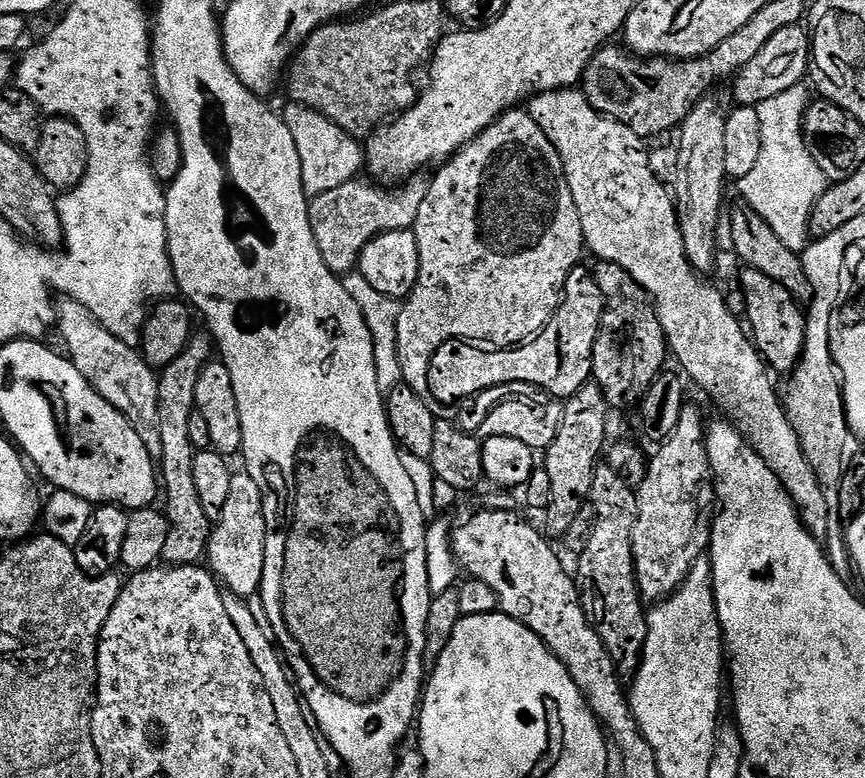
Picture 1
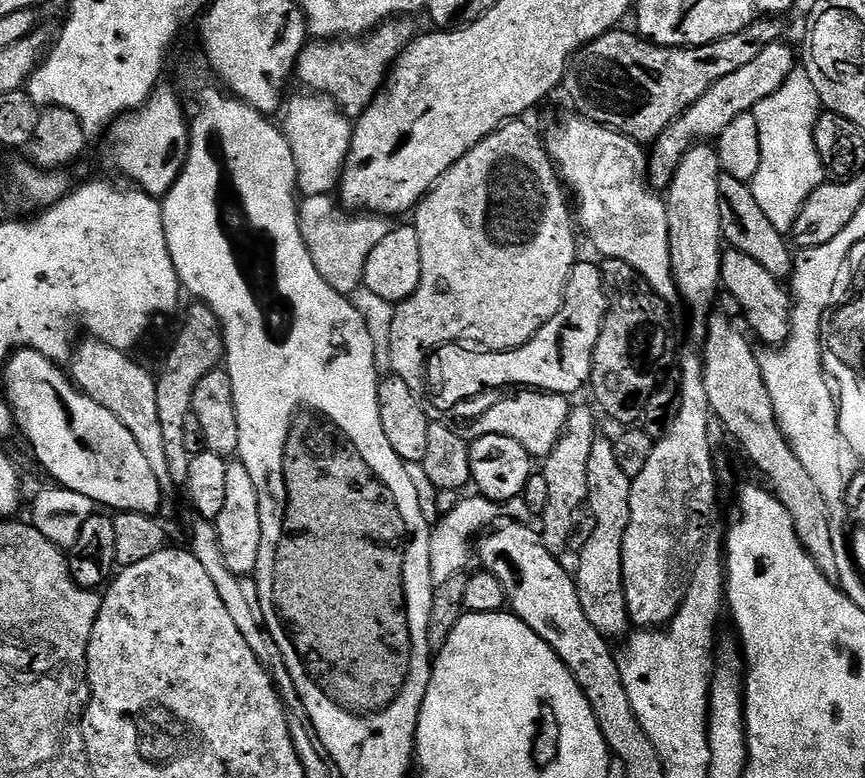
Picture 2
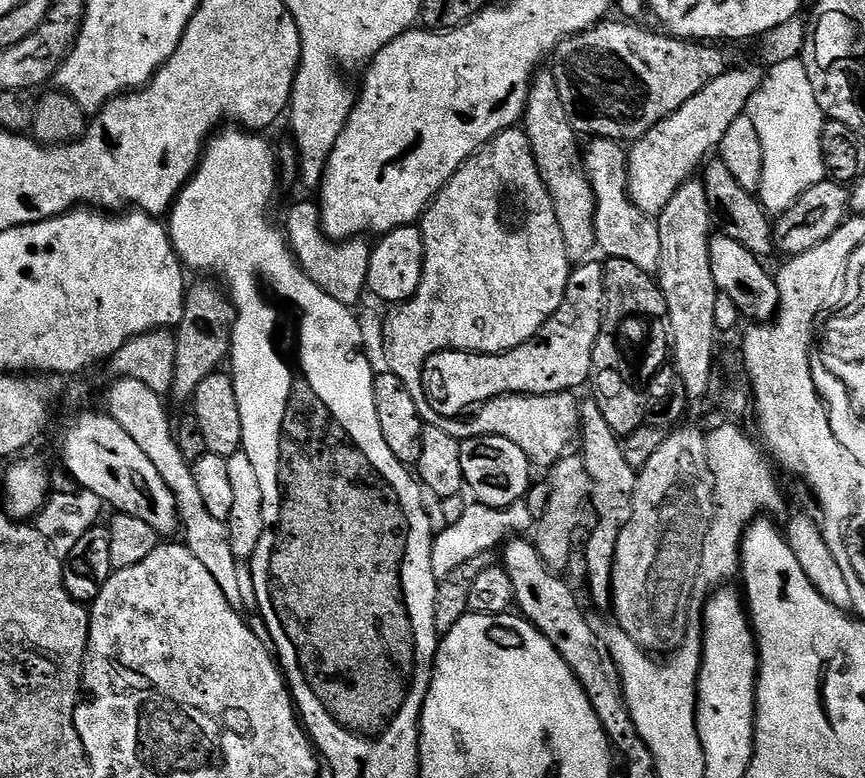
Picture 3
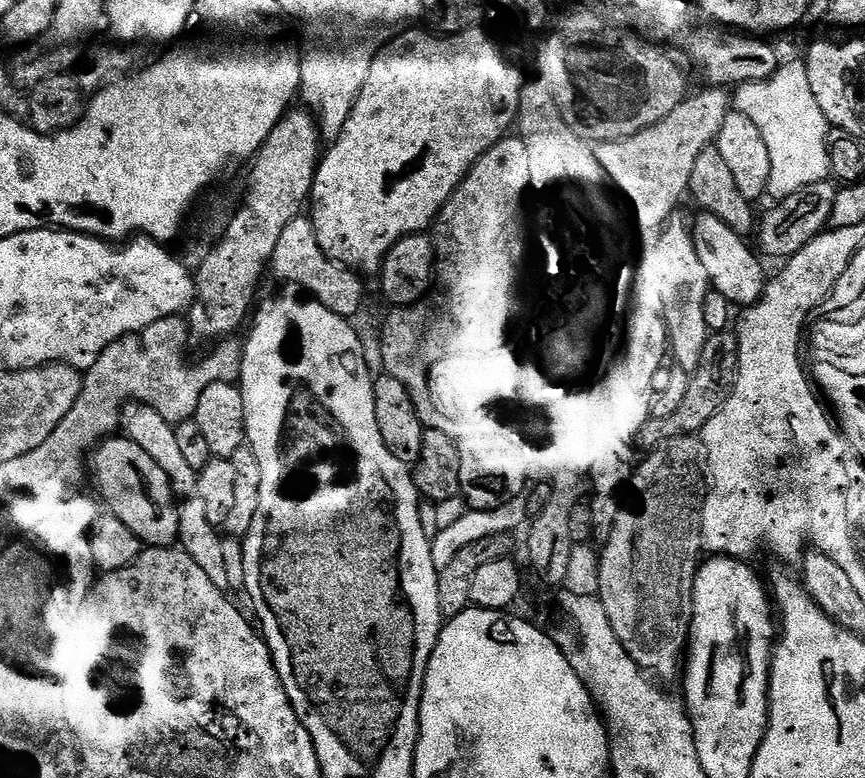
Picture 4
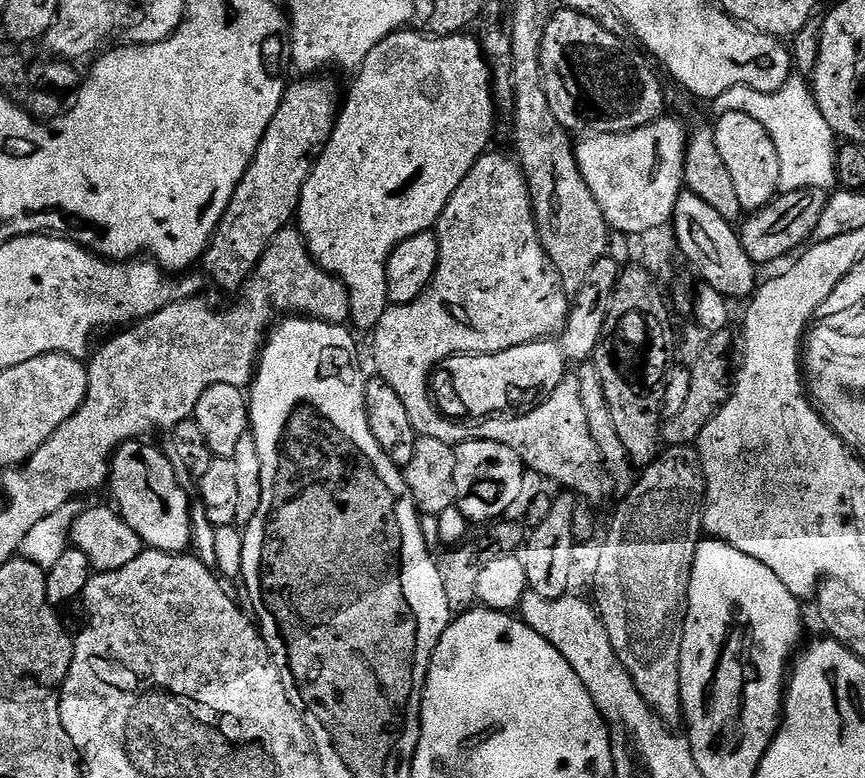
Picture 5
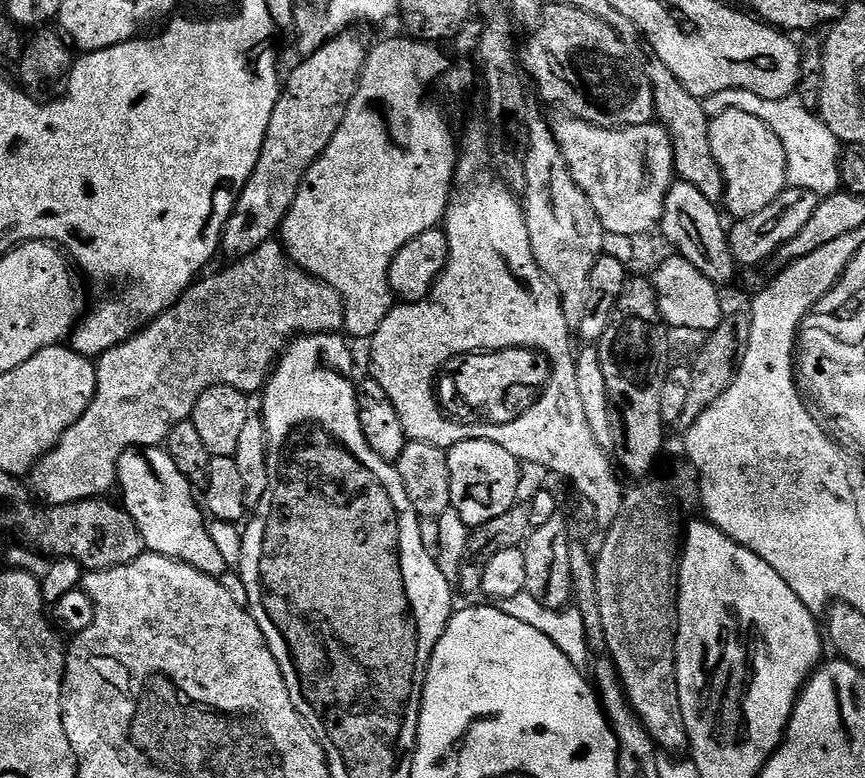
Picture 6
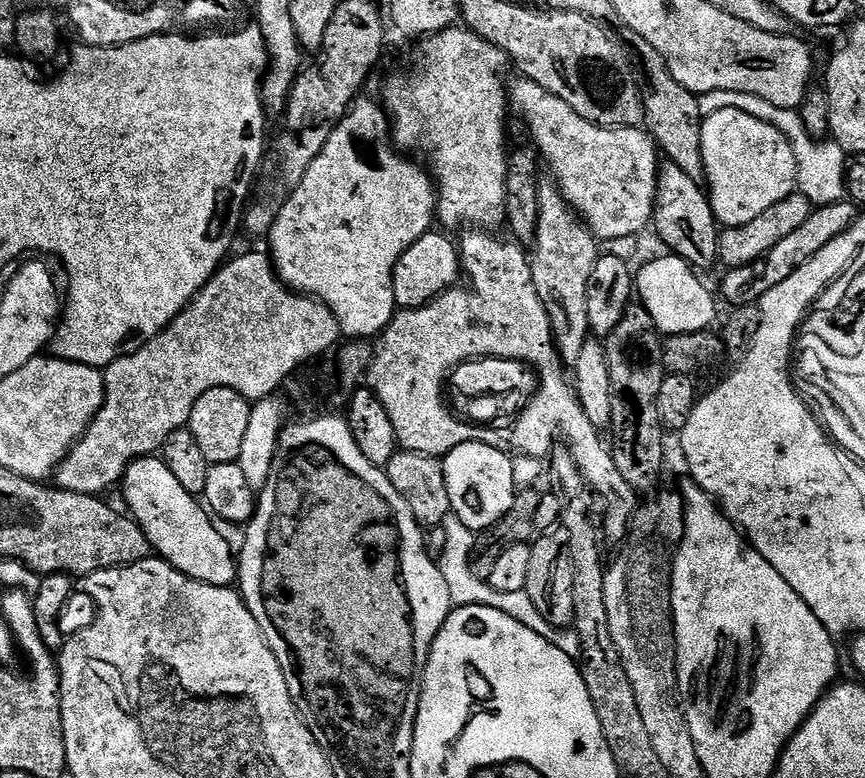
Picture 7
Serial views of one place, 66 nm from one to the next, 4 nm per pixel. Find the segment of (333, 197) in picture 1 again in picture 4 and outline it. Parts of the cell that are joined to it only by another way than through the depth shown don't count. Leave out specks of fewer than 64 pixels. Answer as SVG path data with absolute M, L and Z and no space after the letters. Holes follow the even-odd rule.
M307 215L296 216L294 222L290 222L286 230L282 230L282 238L278 238L278 246L274 246L270 272L288 284L305 288L308 291L305 293L311 299L317 300L339 316L353 318L352 316L359 314L360 307L364 304L364 284L359 280L361 277L345 264L328 259L328 255L318 246L311 219Z

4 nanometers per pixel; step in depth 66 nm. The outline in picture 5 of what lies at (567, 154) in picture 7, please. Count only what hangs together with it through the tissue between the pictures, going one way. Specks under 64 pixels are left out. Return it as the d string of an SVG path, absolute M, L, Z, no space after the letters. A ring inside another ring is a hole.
M661 118L655 124L647 124L629 132L601 136L588 134L581 139L584 140L581 144L579 141L575 145L576 161L582 178L586 186L590 186L590 194L594 194L598 206L602 206L602 214L613 233L624 232L625 237L640 235L671 221L680 193L685 191L684 157L688 150L689 135L689 129L684 129L682 121Z

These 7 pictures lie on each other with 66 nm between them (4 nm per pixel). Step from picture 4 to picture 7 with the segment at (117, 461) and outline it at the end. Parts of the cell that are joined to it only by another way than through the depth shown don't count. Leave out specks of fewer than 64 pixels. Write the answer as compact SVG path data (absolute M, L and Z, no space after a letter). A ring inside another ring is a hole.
M159 455L135 460L124 473L122 489L130 500L130 515L148 535L148 543L155 555L174 566L191 580L206 582L210 586L231 588L238 580L238 560L218 534L209 509L197 497L190 495L186 486L170 474Z

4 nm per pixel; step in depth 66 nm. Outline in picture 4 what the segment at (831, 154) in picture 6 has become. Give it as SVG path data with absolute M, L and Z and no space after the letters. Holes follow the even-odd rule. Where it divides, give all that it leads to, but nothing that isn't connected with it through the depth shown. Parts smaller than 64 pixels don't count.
M803 59L792 60L789 64L781 63L770 78L739 85L735 92L735 111L746 114L746 118L750 118L754 126L758 126L762 139L766 142L766 150L770 150L770 182L767 191L769 197L776 196L772 198L781 201L806 186L829 179L830 125L826 114L822 114L822 106L818 106L818 98L814 98L814 90L810 90L810 74Z

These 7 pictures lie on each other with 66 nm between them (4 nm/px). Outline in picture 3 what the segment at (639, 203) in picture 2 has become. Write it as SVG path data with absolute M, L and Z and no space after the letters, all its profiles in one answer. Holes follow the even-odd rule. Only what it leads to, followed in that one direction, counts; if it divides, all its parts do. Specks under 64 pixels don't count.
M593 139L589 148L585 147L582 152L582 162L588 181L595 194L595 236L597 247L609 259L614 257L623 258L628 262L634 262L639 268L649 274L659 269L661 258L661 242L659 241L656 220L645 214L645 212L632 201L628 193L628 153L623 143L614 140Z

